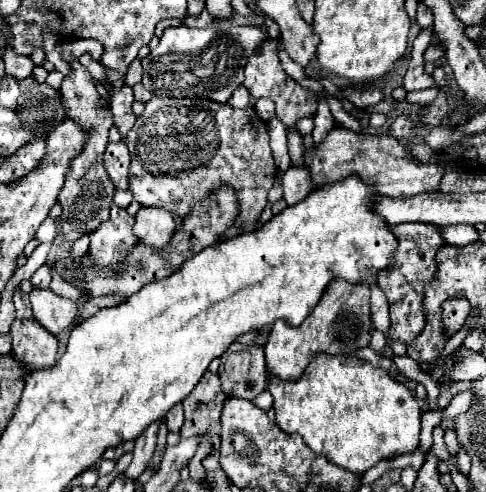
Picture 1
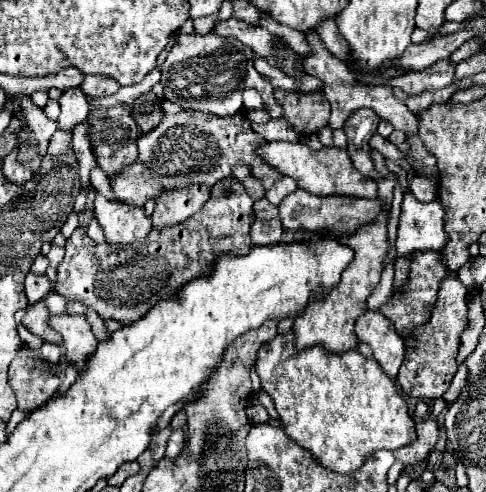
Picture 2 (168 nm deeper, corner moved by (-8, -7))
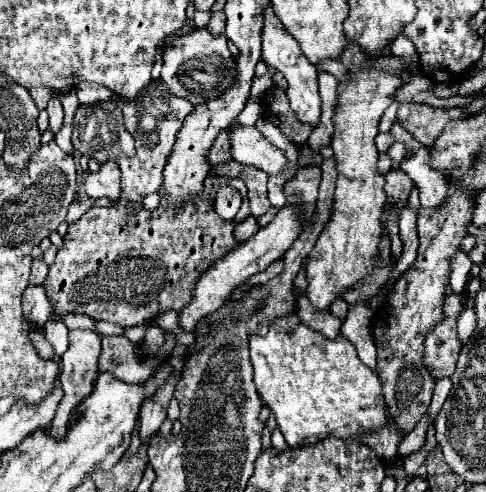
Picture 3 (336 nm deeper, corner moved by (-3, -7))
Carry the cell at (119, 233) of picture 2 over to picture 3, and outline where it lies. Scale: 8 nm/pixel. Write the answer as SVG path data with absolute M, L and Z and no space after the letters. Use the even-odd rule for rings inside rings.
M149 82L129 102L121 102L121 98L117 98L117 96L113 96L113 102L115 102L115 106L119 106L123 110L125 128L135 138L135 150L137 150L137 154L133 158L127 158L127 156L117 158L117 164L119 164L121 176L123 176L123 184L121 184L121 198L115 204L111 204L111 208L125 210L125 208L143 206L143 194L151 194L151 192L159 190L159 184L163 180L161 178L163 166L171 154L177 132L183 126L185 116L193 110L193 106L187 100L171 96L171 92L167 92L167 86L163 82Z

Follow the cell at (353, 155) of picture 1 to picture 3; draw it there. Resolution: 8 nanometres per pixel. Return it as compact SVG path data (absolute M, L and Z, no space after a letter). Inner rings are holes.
M237 126L231 130L231 156L239 164L255 166L269 176L281 174L289 164L285 152L267 142L255 126Z

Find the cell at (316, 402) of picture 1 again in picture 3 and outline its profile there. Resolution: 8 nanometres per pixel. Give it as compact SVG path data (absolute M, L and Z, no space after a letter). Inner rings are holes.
M293 312L291 316L283 316L271 322L269 334L265 338L253 336L249 350L251 364L255 370L253 382L257 386L257 392L263 398L263 402L273 410L277 426L281 428L291 448L301 448L303 440L311 436L317 436L321 440L329 436L341 440L357 440L359 436L377 432L391 422L379 376L359 360L355 346L345 336L329 340L321 332L315 332L309 326L305 326Z

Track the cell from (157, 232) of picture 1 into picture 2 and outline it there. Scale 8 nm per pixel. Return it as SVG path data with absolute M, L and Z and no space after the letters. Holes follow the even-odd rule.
M192 184L184 190L168 190L156 200L156 210L152 214L154 228L166 228L184 222L188 216L194 216L210 196L210 188L202 184Z

